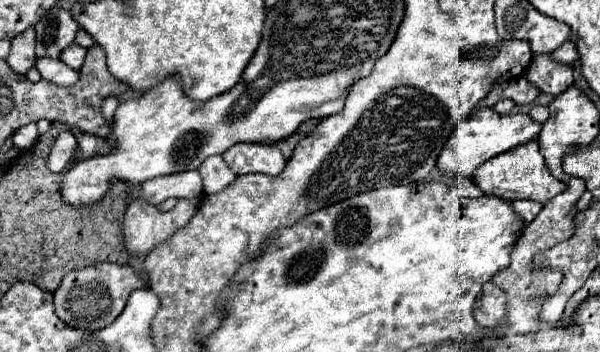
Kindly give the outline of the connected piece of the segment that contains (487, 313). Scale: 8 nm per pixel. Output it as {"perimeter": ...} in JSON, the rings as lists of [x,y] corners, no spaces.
{"perimeter":[[[487,282],[481,288],[481,304],[473,312],[479,326],[493,328],[497,322],[505,322],[505,292],[499,292],[499,288],[493,282]]]}

